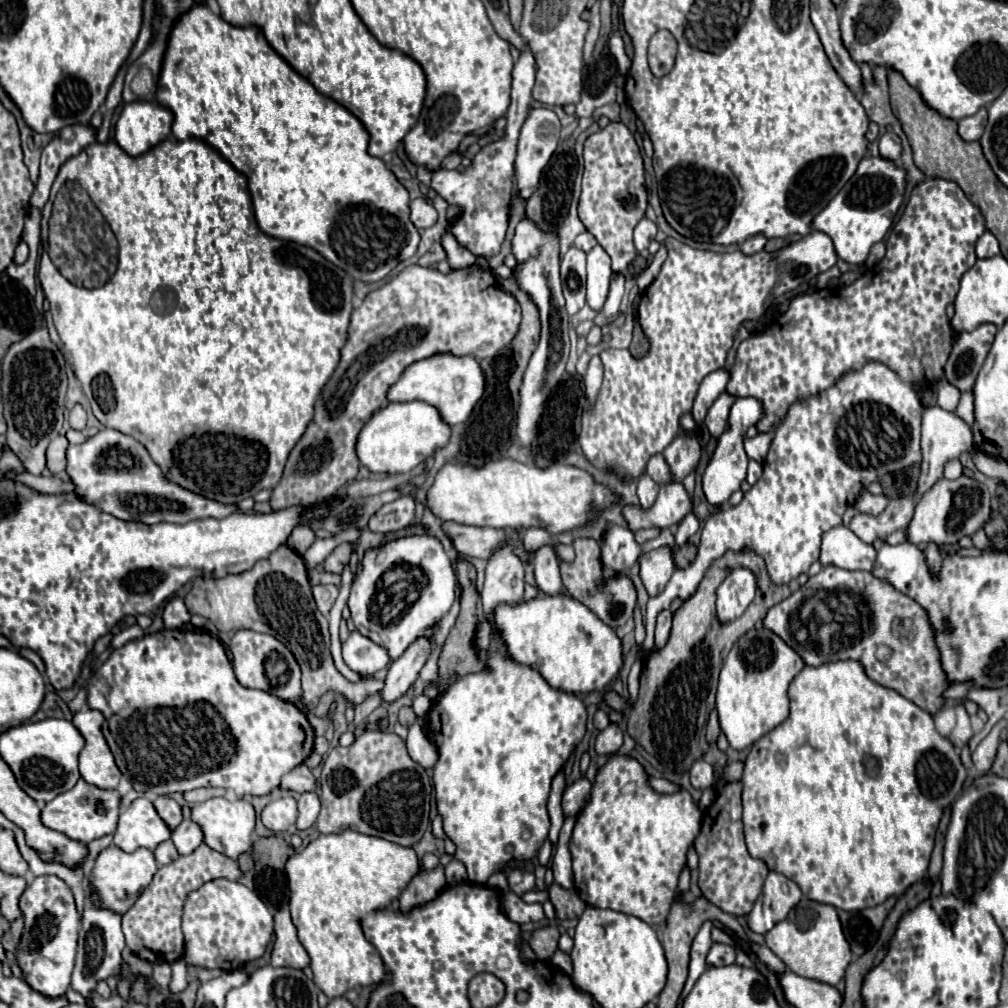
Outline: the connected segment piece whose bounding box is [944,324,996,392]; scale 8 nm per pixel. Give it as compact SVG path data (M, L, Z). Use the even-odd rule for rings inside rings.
M980 324L972 332L962 332L960 340L954 344L952 354L944 366L944 374L948 382L954 384L960 392L966 392L974 386L974 380L990 352L994 336L994 324Z

